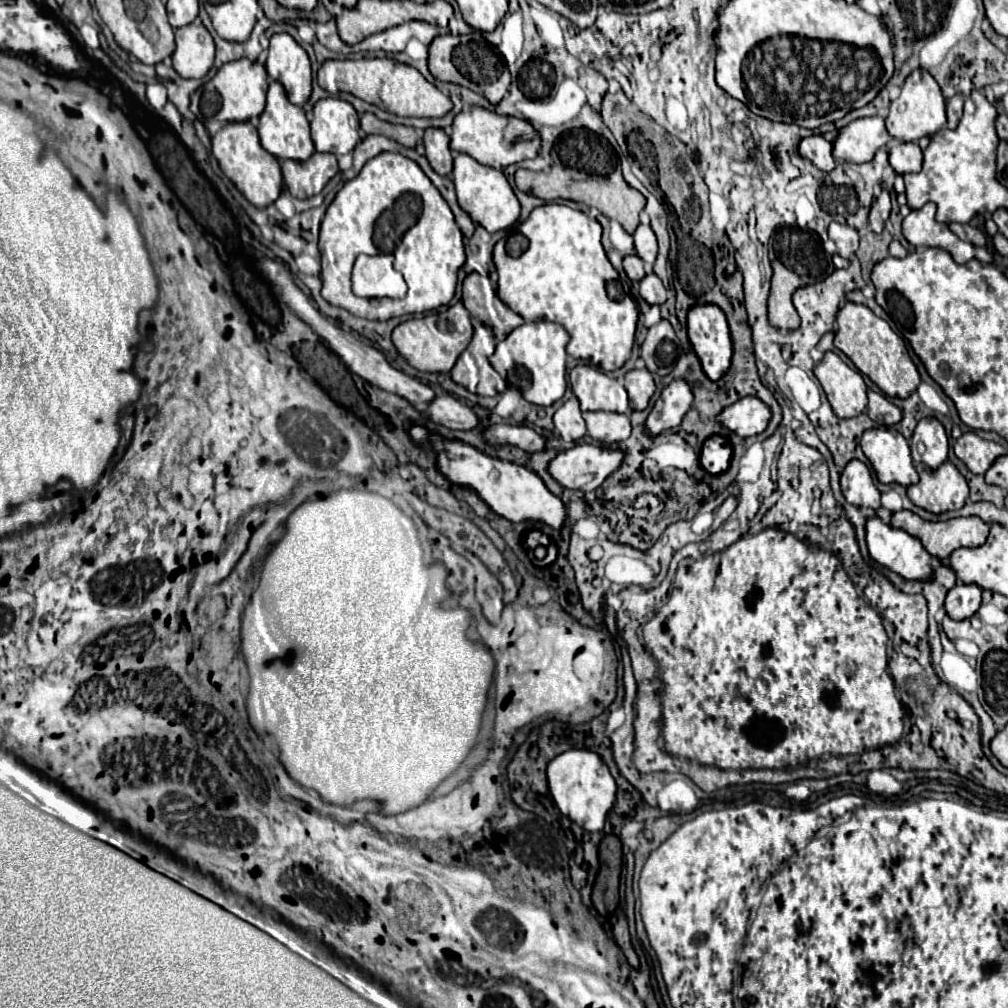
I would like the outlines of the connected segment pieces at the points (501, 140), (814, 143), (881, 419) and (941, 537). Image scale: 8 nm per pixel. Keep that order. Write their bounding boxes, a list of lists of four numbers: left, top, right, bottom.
[[449,107,539,169],[799,135,835,171],[867,391,903,425],[891,511,989,559]]

